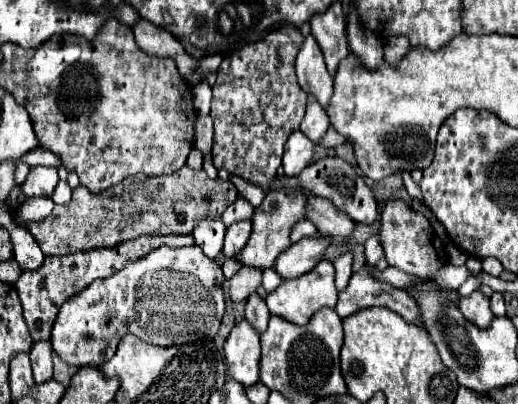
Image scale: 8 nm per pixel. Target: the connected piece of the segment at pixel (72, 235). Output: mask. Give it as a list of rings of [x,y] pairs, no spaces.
[[[185,165],[173,175],[135,175],[101,193],[91,193],[81,185],[75,189],[69,207],[65,207],[69,213],[65,223],[49,215],[41,223],[31,223],[27,229],[45,255],[67,255],[93,247],[113,247],[141,235],[191,235],[197,221],[221,217],[225,207],[235,199],[237,189],[233,183],[209,179],[203,169],[193,171]]]

